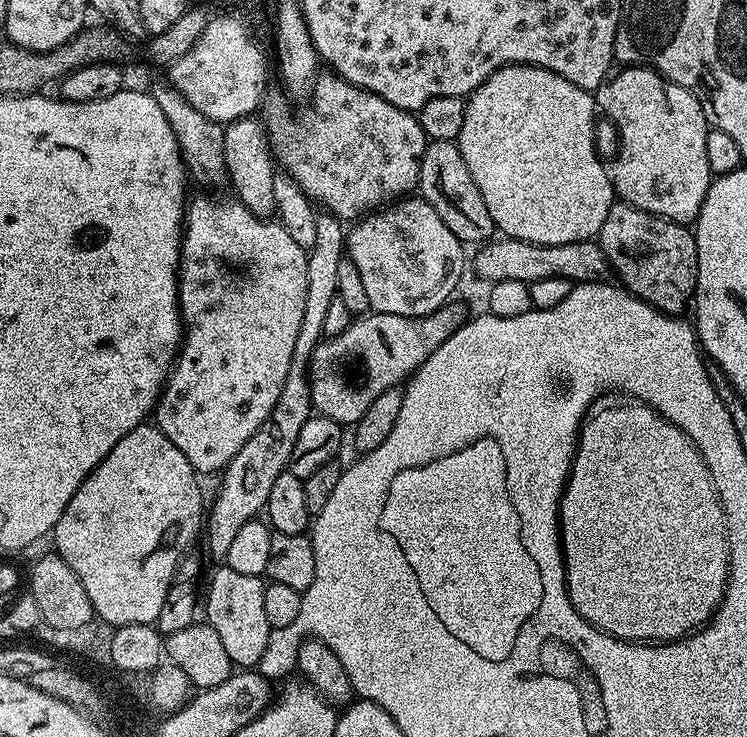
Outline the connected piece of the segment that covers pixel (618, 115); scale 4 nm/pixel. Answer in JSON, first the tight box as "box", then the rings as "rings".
{"box":[594,66,714,225],"rings":[[[624,66],[621,72],[609,75],[608,79],[596,89],[594,99],[597,109],[604,112],[616,123],[620,135],[620,153],[610,164],[610,179],[615,195],[623,203],[661,216],[675,224],[691,225],[702,210],[702,202],[714,179],[710,162],[706,162],[706,134],[710,131],[698,98],[682,86],[665,80],[660,73],[647,66]]]}

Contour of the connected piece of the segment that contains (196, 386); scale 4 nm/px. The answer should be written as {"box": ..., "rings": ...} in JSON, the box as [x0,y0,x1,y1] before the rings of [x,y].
{"box":[154,195,308,474],"rings":[[[204,195],[208,196],[196,196],[193,200],[191,197],[184,210],[180,238],[180,266],[176,282],[182,321],[182,343],[166,377],[164,391],[161,392],[160,398],[156,402],[154,424],[162,434],[166,434],[166,438],[170,438],[170,442],[174,442],[174,446],[178,446],[178,450],[182,450],[182,454],[186,454],[190,466],[195,468],[197,473],[215,472],[216,474],[227,467],[228,463],[239,453],[243,443],[266,422],[267,416],[278,400],[279,390],[283,386],[283,380],[290,367],[290,358],[294,349],[294,342],[297,339],[298,326],[302,326],[302,310],[306,310],[308,253],[302,246],[298,246],[298,242],[294,242],[292,235],[284,229],[283,223],[277,222],[275,219],[272,221],[272,218],[255,216],[235,198],[215,200],[212,197],[215,195]]]}

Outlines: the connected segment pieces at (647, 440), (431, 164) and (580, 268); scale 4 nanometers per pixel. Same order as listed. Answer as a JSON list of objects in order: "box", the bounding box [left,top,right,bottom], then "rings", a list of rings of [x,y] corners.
[{"box":[560,403,728,642],"rings":[[[627,403],[620,404],[617,408],[604,408],[601,412],[593,411],[580,426],[580,434],[576,438],[576,453],[572,455],[572,469],[568,472],[568,481],[564,483],[564,493],[560,495],[560,546],[564,549],[564,584],[568,588],[568,597],[574,610],[578,610],[582,618],[589,620],[601,632],[608,632],[629,642],[683,640],[711,620],[724,597],[724,585],[728,582],[728,531],[720,496],[710,478],[710,470],[700,457],[700,451],[693,446],[692,439],[647,404]]]},{"box":[418,140,494,245],"rings":[[[433,140],[425,143],[420,159],[418,192],[427,204],[434,206],[434,214],[438,214],[438,218],[442,218],[446,226],[450,226],[450,234],[454,234],[465,245],[479,245],[487,241],[491,237],[488,235],[494,232],[490,210],[486,210],[486,202],[462,158],[459,147],[453,141]]]},{"box":[470,238,609,285],"rings":[[[500,238],[497,244],[485,243],[475,249],[476,257],[471,257],[470,268],[488,284],[497,284],[503,280],[513,280],[529,285],[534,282],[542,282],[542,278],[566,278],[573,282],[600,282],[605,279],[609,271],[608,259],[604,256],[599,243],[595,239],[579,240],[578,242],[566,242],[565,244],[531,244],[525,240]]]}]

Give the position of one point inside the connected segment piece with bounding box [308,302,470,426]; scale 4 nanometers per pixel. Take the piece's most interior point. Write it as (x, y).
(378, 351)

